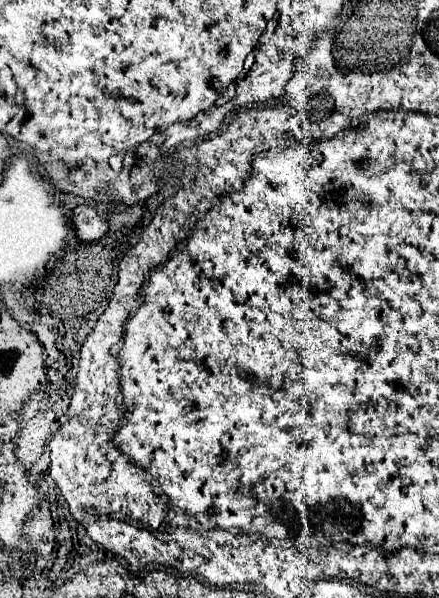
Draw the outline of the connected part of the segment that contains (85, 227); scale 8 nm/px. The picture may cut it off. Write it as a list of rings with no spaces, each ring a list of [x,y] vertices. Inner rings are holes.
[[[80,205],[74,209],[72,213],[72,221],[74,221],[74,231],[82,241],[92,241],[92,239],[100,239],[106,235],[108,231],[108,219],[100,217],[96,213],[96,207],[90,205]]]

